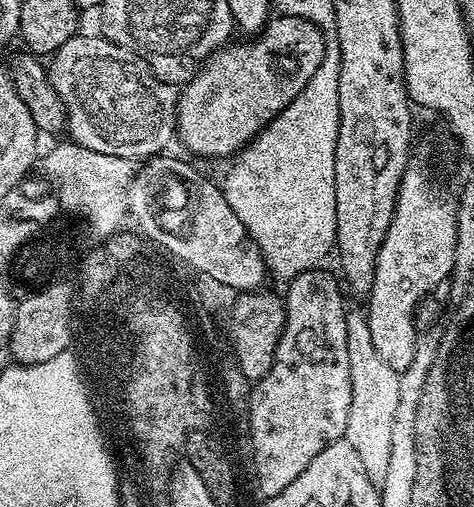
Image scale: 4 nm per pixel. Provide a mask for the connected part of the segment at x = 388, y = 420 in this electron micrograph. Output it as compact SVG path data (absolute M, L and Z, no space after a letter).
M349 309L346 322L346 353L350 356L350 416L346 420L346 432L343 441L358 452L366 476L379 484L386 476L386 467L390 461L390 431L394 415L398 409L398 384L402 376L386 364L374 349L374 340L370 340L370 324L363 313Z

